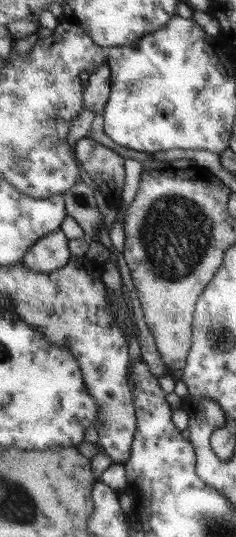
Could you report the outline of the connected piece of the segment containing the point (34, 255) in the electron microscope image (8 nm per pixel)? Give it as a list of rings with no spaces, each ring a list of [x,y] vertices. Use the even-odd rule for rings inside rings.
[[[54,231],[44,238],[40,238],[40,241],[24,255],[21,264],[41,273],[60,270],[71,261],[73,256],[69,241],[62,231]]]

